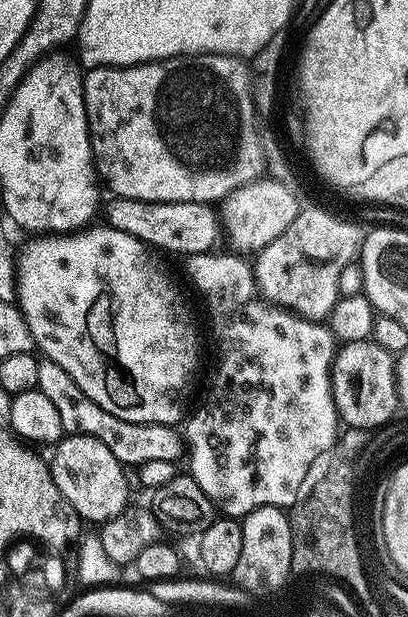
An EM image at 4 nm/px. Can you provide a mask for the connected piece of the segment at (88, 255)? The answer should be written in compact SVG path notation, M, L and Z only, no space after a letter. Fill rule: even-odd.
M113 225L98 227L95 231L85 230L83 233L66 235L57 239L57 242L40 245L30 243L26 247L26 252L21 252L18 264L18 298L22 316L28 325L28 329L34 338L35 348L47 359L51 359L72 381L76 381L78 388L84 392L89 399L96 401L100 409L108 409L112 417L120 417L120 421L132 421L133 423L164 423L167 425L177 424L177 419L183 418L182 398L186 395L186 386L190 383L190 378L194 375L194 370L198 367L198 327L192 320L186 319L186 307L182 304L182 299L178 296L178 291L174 288L174 283L166 275L158 272L158 267L154 264L151 248L145 243L141 243L134 235L129 235L123 231L117 231Z

